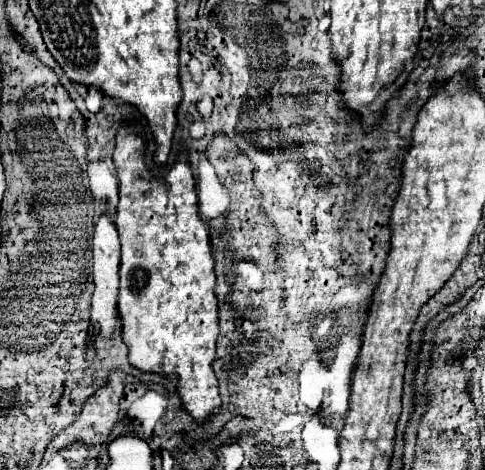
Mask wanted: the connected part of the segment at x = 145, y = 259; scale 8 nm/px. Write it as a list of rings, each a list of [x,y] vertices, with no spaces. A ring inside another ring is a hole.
[[[125,123],[119,127],[117,137],[115,137],[115,151],[113,151],[113,163],[117,167],[117,177],[119,177],[119,205],[115,213],[115,227],[119,231],[119,241],[121,241],[121,267],[119,267],[119,319],[121,319],[121,337],[123,343],[129,349],[129,363],[141,371],[153,371],[161,375],[177,373],[179,375],[179,397],[183,399],[183,407],[193,415],[195,421],[205,421],[207,415],[211,415],[217,407],[221,407],[221,397],[217,391],[217,377],[211,369],[211,363],[215,359],[215,341],[219,335],[219,323],[217,323],[217,297],[215,297],[215,259],[211,255],[211,245],[209,245],[209,231],[207,225],[199,217],[199,205],[197,205],[197,191],[195,191],[195,179],[193,179],[193,169],[189,163],[189,151],[183,147],[177,155],[177,161],[167,169],[165,183],[157,183],[151,171],[147,171],[145,165],[145,141],[143,135],[135,131],[133,125]]]

